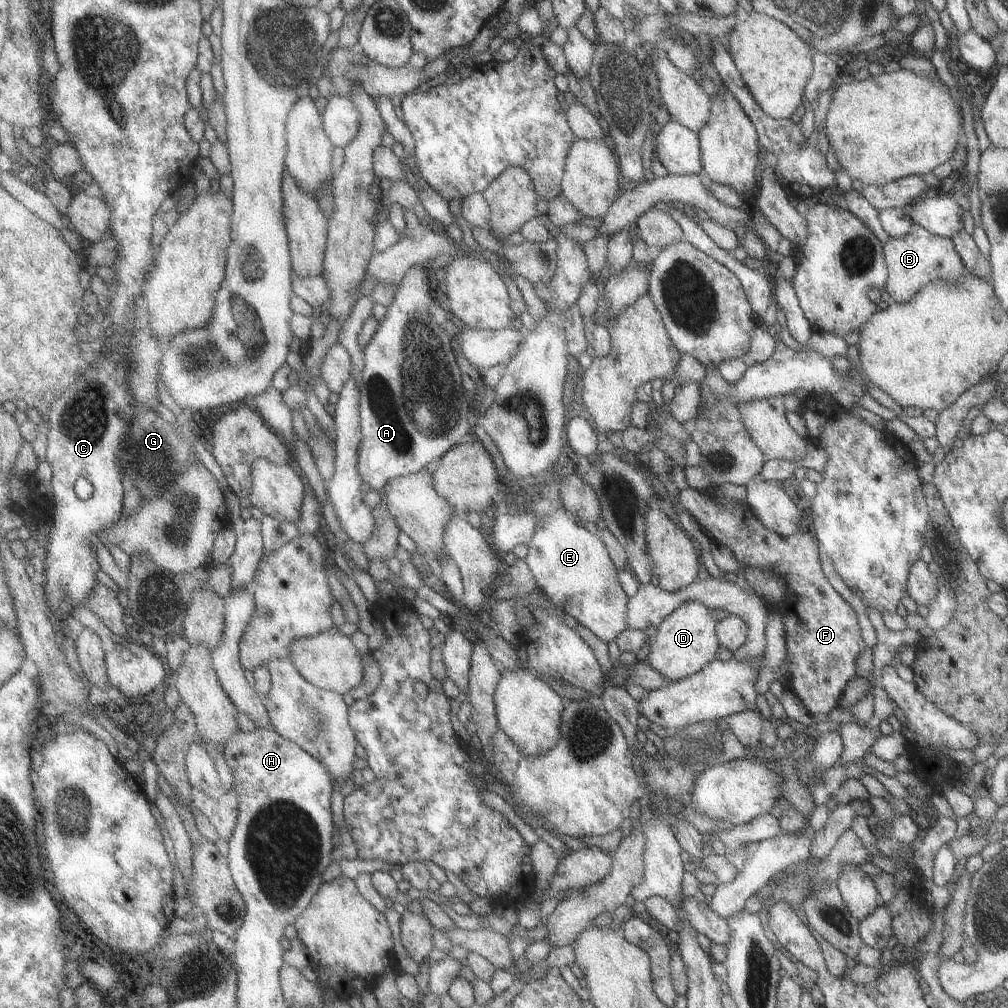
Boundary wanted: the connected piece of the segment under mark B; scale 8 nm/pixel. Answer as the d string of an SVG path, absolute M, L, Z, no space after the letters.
M915 224L901 238L888 236L882 244L882 255L887 271L885 290L895 303L909 300L931 279L939 278L944 283L955 283L964 274L964 266L955 252L952 240L931 234Z

